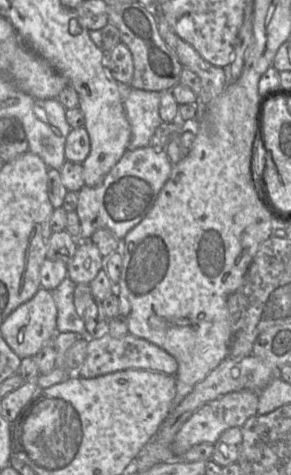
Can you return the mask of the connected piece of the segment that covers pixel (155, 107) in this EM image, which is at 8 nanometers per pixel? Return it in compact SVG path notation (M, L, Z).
M120 83L126 117L131 125L131 138L127 150L150 145L151 137L163 122L159 115L161 92L135 89Z

